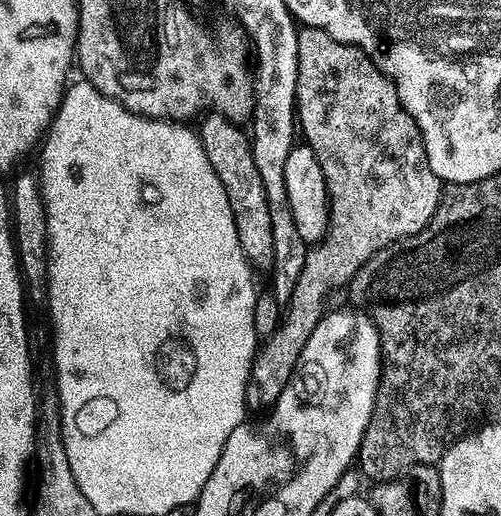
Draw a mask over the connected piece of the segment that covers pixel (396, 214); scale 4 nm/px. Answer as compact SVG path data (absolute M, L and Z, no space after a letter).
M301 26L296 36L298 131L303 142L314 149L314 157L318 157L318 165L322 165L322 173L326 177L328 228L320 242L309 246L306 265L302 265L302 273L298 273L294 293L290 293L288 302L283 304L280 324L256 348L256 355L252 359L252 377L246 385L244 398L245 408L249 412L260 411L256 413L267 412L276 404L278 397L282 397L282 389L286 389L298 365L298 357L302 357L302 349L306 349L306 341L310 341L310 333L314 333L318 321L322 321L326 314L328 298L339 287L347 288L358 269L362 269L362 265L366 265L366 261L373 259L379 251L391 243L417 235L434 217L442 194L442 181L434 169L430 169L430 161L426 161L422 133L414 117L406 113L398 97L396 84L388 75L382 73L378 65L374 65L362 48L338 41L322 29Z

